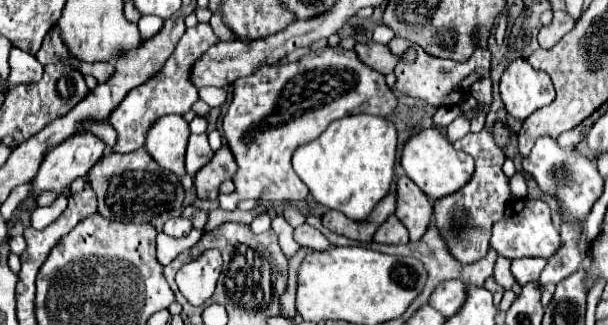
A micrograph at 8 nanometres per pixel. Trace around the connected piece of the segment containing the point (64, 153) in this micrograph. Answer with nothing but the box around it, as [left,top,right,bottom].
[16,134,104,214]

